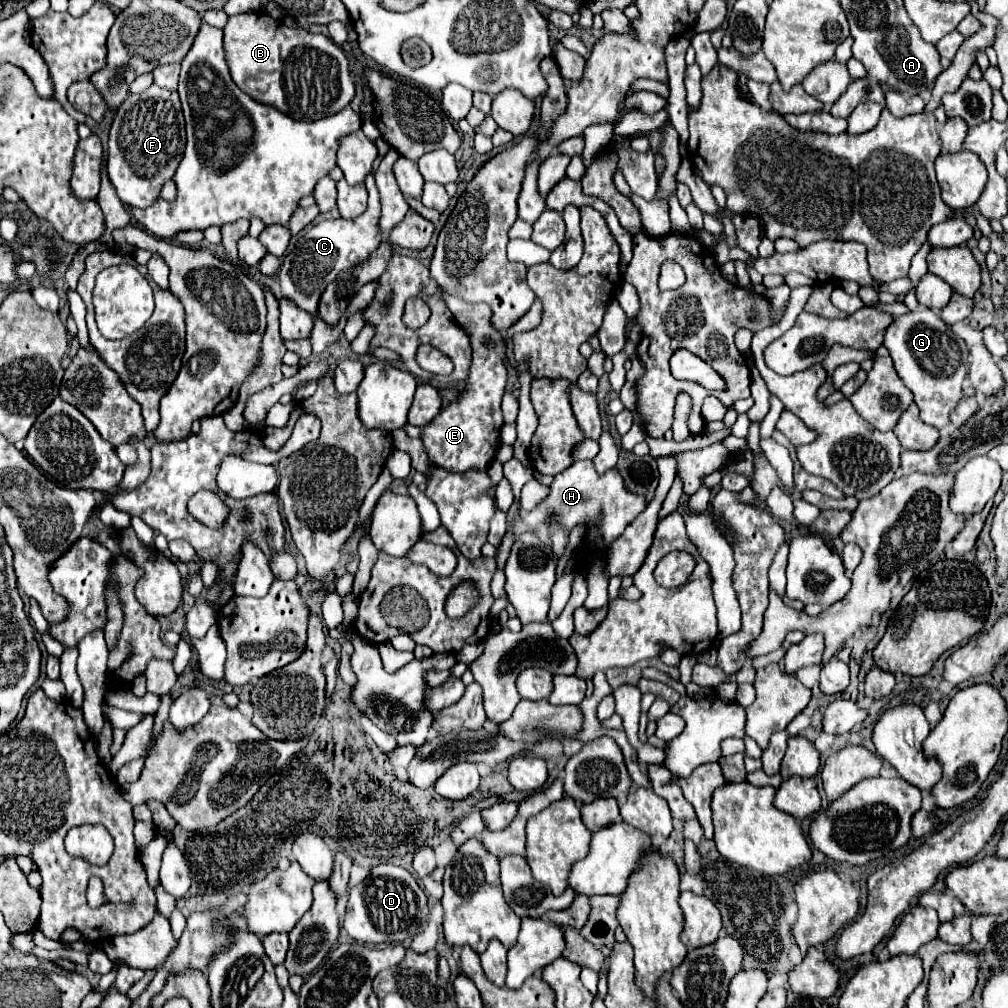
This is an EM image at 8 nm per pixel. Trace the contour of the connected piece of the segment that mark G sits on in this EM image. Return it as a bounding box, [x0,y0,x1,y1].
[883,311,969,429]

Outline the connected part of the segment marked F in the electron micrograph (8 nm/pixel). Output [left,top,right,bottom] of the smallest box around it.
[107,85,185,209]

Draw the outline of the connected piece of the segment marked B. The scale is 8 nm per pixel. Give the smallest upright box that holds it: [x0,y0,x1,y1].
[223,11,355,119]

